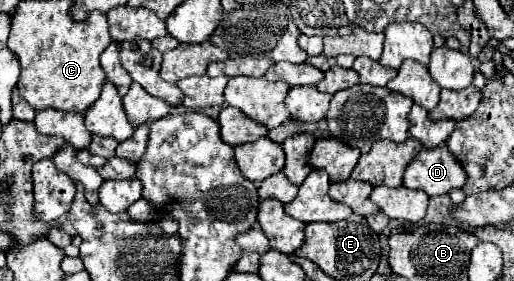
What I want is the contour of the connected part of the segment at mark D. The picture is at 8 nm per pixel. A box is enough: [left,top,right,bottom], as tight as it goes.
[404,145,466,197]

